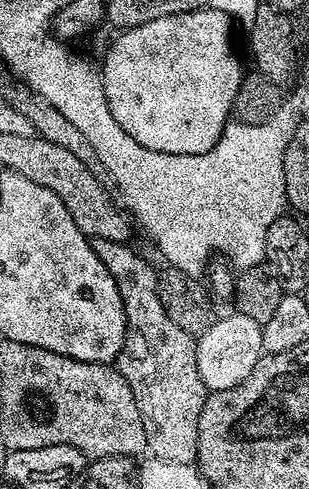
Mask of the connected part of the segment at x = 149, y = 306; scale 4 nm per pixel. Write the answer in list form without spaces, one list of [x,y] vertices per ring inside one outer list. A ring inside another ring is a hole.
[[[102,238],[92,239],[92,243],[95,256],[99,256],[107,272],[111,272],[119,288],[119,296],[123,300],[125,339],[115,365],[135,396],[135,404],[141,413],[147,436],[148,453],[154,458],[175,464],[192,463],[197,456],[199,412],[203,412],[203,404],[207,397],[203,376],[199,376],[194,335],[183,332],[183,328],[179,328],[179,324],[175,324],[175,320],[167,316],[167,308],[163,308],[163,300],[159,300],[158,271],[153,270],[152,264],[143,255],[136,254],[131,248],[132,245]]]

